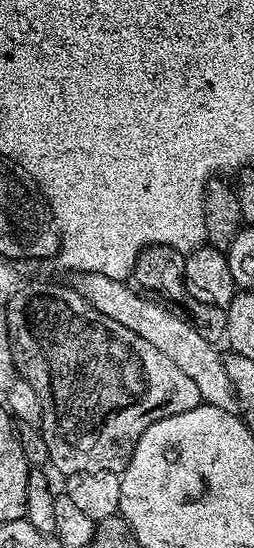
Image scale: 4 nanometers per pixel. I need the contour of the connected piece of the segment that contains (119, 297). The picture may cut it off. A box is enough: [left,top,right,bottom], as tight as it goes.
[74,274,238,412]

